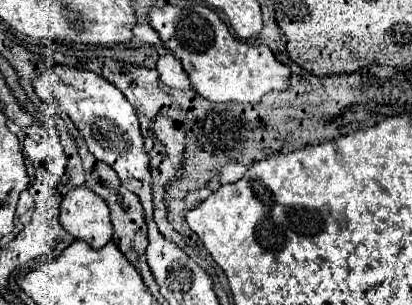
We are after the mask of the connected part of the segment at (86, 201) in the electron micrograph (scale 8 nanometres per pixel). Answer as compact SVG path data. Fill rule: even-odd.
M85 185L69 191L61 203L61 225L75 239L101 249L113 237L109 207L103 197Z

